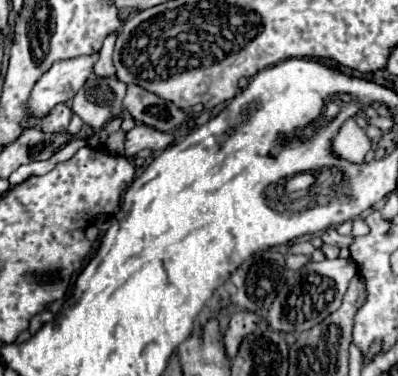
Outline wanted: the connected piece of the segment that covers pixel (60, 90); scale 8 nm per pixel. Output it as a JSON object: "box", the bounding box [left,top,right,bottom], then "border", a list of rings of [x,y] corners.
{"box":[28,53,98,117],"border":[[[98,53],[56,61],[52,69],[44,73],[32,89],[32,95],[28,101],[32,115],[42,117],[54,105],[66,103],[68,99],[72,99],[78,93],[78,89],[82,89],[86,79],[92,75],[96,61],[98,61]]]}

